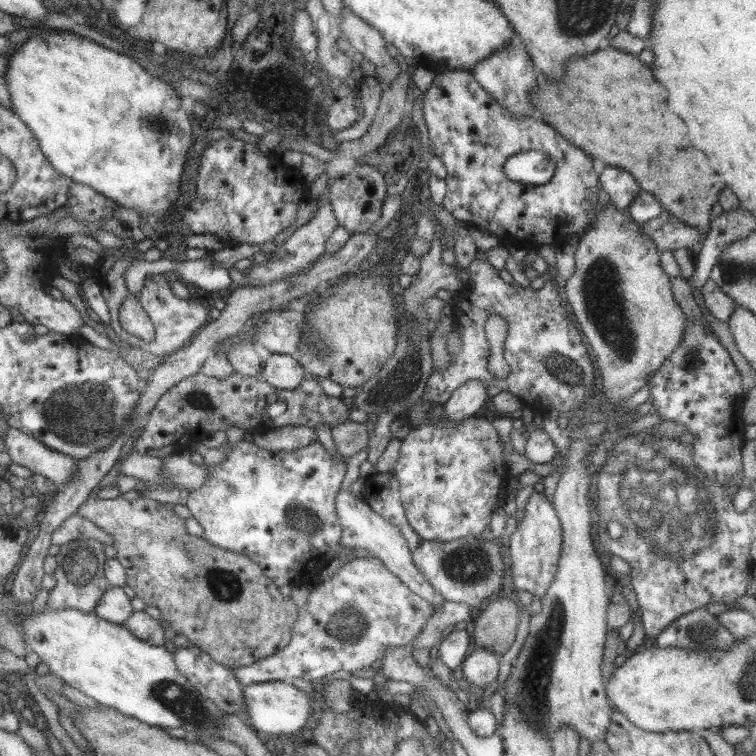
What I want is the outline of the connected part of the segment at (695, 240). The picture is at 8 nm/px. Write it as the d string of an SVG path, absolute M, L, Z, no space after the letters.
M662 209L653 220L637 223L637 227L651 238L655 247L662 250L675 248L697 248L701 235L695 227L680 221L675 215Z

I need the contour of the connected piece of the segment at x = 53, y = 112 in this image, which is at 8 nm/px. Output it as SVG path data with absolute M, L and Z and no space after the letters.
M48 28L5 55L5 86L10 106L31 130L41 152L59 174L84 184L123 208L136 208L140 216L163 218L177 196L185 154L191 144L191 122L171 84L156 74L151 76L135 60L105 48L77 33L49 33Z

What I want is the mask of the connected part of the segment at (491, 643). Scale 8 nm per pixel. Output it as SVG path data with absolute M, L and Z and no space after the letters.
M508 596L492 598L475 619L473 644L502 655L515 638L518 620L517 604L513 600Z

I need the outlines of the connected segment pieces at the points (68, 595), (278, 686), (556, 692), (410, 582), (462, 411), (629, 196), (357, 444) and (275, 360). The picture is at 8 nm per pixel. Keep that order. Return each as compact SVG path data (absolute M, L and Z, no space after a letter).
M93 540L69 541L61 545L55 555L56 568L54 577L56 580L53 588L48 592L45 609L63 610L67 608L77 609L83 613L95 612L95 605L103 592L110 586L104 574L105 555L103 555L103 543Z
M285 681L247 684L242 687L241 693L243 693L243 703L247 707L247 717L252 722L251 726L261 736L265 732L296 736L297 732L301 732L301 728L305 728L305 724L309 722L311 712L313 712L313 702L318 698L316 689L308 694Z
M583 436L583 438L575 438L574 440L570 440L569 446L567 446L567 450L565 450L565 455L557 460L556 467L559 469L560 477L556 483L556 489L552 496L551 504L555 509L562 530L562 547L559 555L558 566L553 579L551 579L551 583L549 583L549 587L547 587L547 591L545 591L545 595L541 597L541 609L536 614L532 613L530 615L528 627L529 632L523 641L522 647L520 648L516 659L512 661L510 673L503 683L502 696L504 700L507 700L507 702L513 702L513 704L519 708L519 714L523 716L523 720L527 720L527 722L529 722L535 730L539 730L539 732L543 732L543 730L545 730L545 736L547 736L547 738L553 738L555 730L559 730L561 726L571 726L571 728L575 728L575 732L577 732L580 737L583 736L583 738L588 740L589 743L595 742L595 740L605 740L608 725L611 724L610 714L612 710L612 707L606 698L606 688L604 687L600 671L604 644L607 636L605 624L606 608L609 604L609 593L607 593L607 574L603 566L601 566L597 553L595 553L595 550L593 549L593 539L591 537L591 516L589 516L589 500L591 500L591 498L589 498L589 488L591 488L591 474L589 474L589 470L587 469L586 460L591 450L594 448L595 444L590 443L589 438L585 438L585 436Z
M349 487L339 491L337 495L335 495L334 502L333 509L336 511L341 527L339 544L341 544L341 546L367 550L370 556L383 562L387 571L397 576L407 589L425 599L425 601L433 607L433 610L438 610L441 603L443 603L443 598L433 590L433 587L413 565L409 547L407 546L405 538L403 538L403 534L399 532L399 528L393 526L393 524L389 524L387 519L375 512L362 498L358 499L355 497L355 495L349 491Z
M470 380L451 393L442 403L443 415L449 421L461 421L477 412L487 401L487 391L481 381Z
M605 165L598 175L598 186L603 196L617 209L626 209L640 191L635 179L626 170Z
M343 422L330 428L333 450L350 457L368 445L367 428L357 422Z
M272 353L260 367L260 379L273 388L293 390L304 378L304 369L289 355Z

